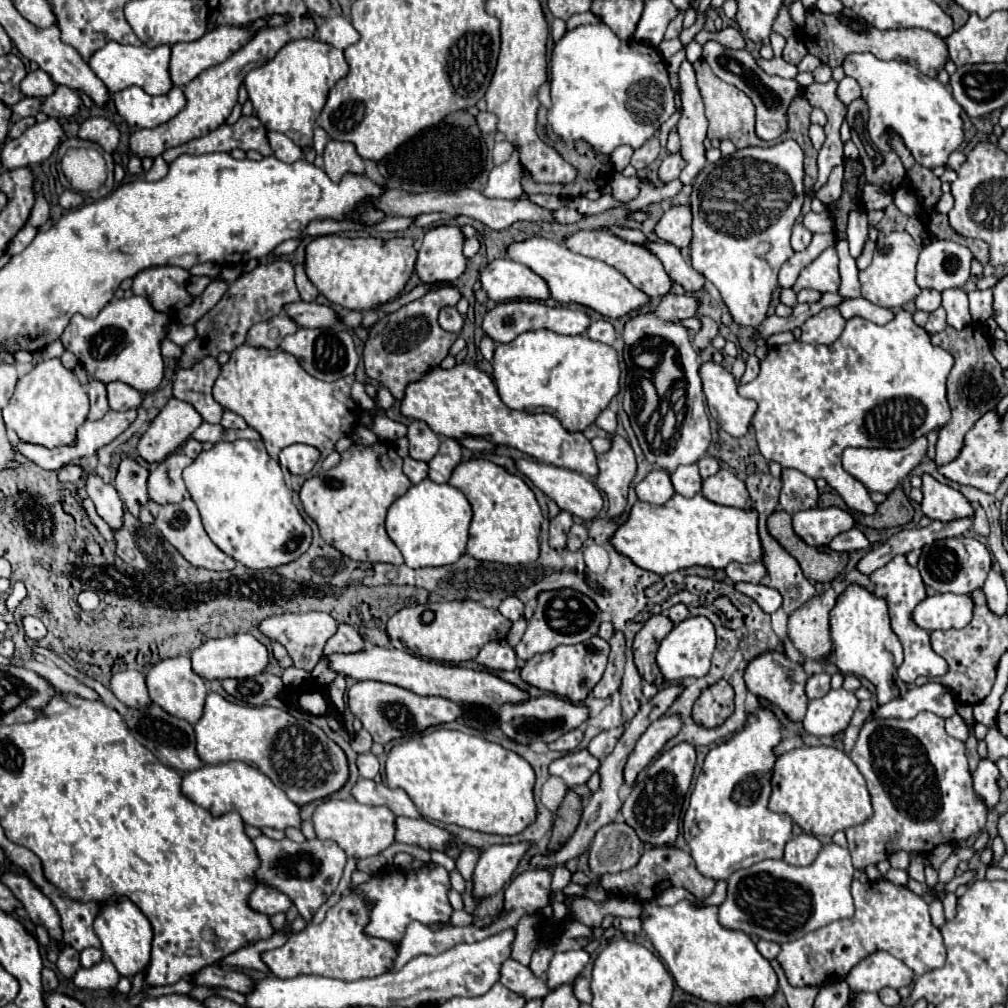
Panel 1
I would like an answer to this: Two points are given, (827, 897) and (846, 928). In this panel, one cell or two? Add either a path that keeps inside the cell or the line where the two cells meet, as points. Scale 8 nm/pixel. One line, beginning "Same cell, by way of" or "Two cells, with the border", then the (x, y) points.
Two cells, with the border (805, 936), (807, 933), (812, 933), (817, 929), (821, 929), (821, 927), (826, 927), (832, 922), (853, 918), (855, 906), (851, 887), (854, 880)

